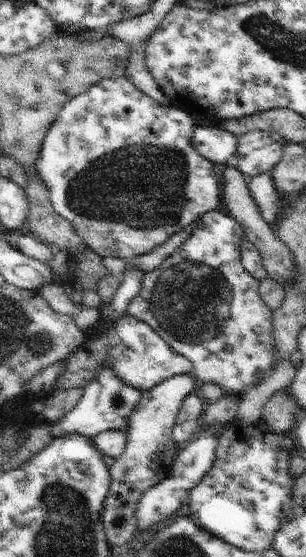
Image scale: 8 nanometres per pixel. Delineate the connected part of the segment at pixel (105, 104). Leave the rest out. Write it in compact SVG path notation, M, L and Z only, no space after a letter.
M119 77L118 79L106 78L87 92L70 100L70 103L63 107L42 144L35 170L49 189L50 201L54 211L74 228L74 231L86 247L96 252L102 259L113 257L132 261L139 255L146 255L154 251L154 248L161 246L171 235L181 232L186 226L196 222L205 213L217 210L224 204L223 190L220 185L220 167L215 166L210 160L201 156L191 144L196 121L197 119L183 109L162 105L160 102L153 100L125 77Z

